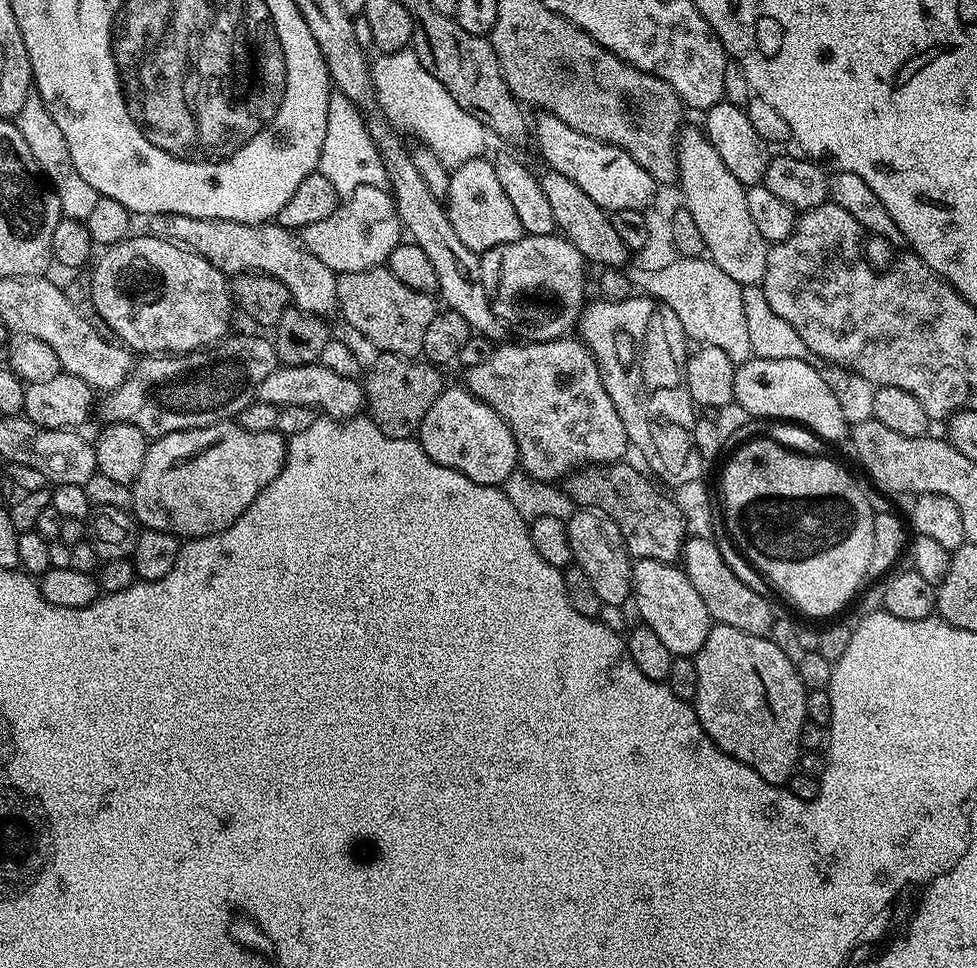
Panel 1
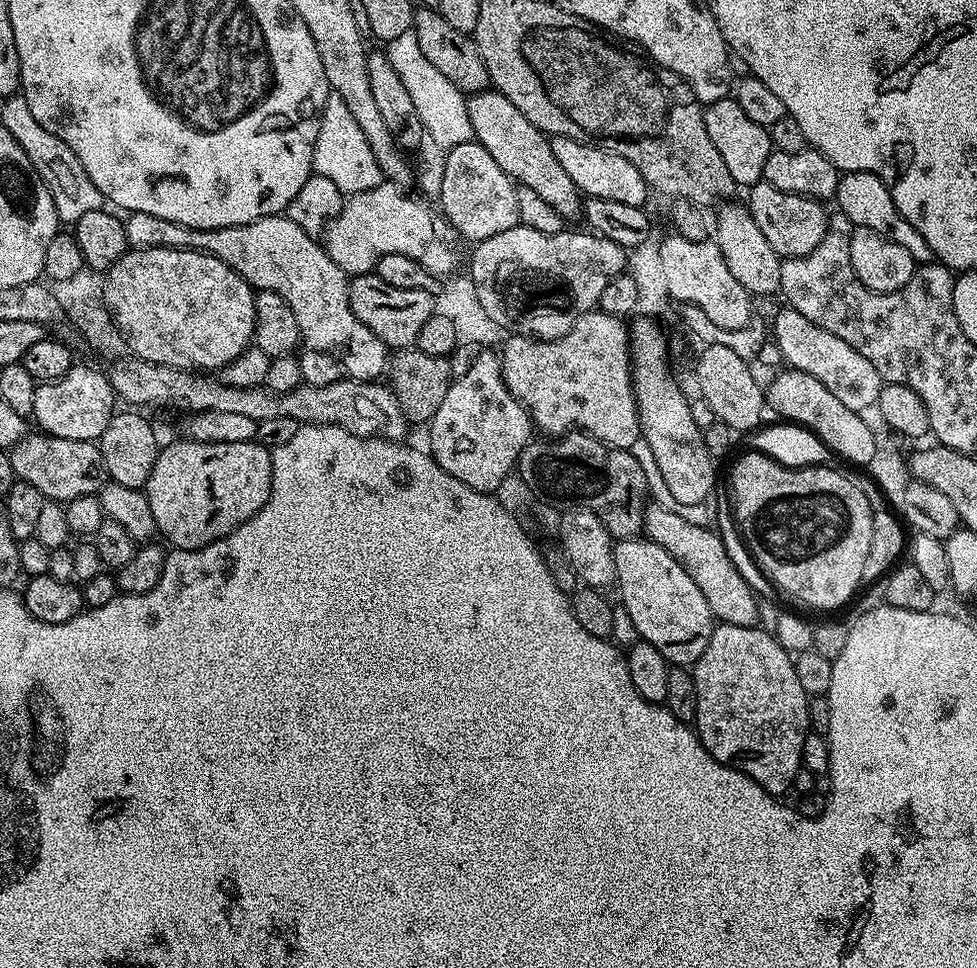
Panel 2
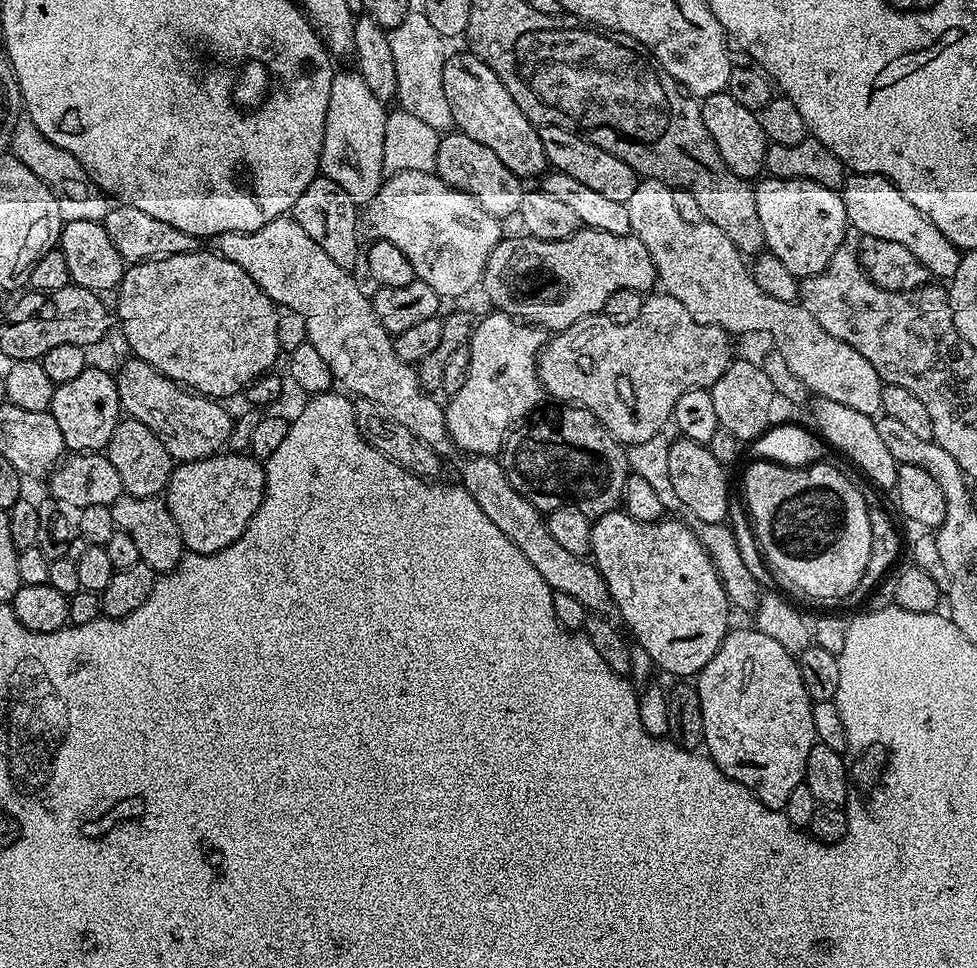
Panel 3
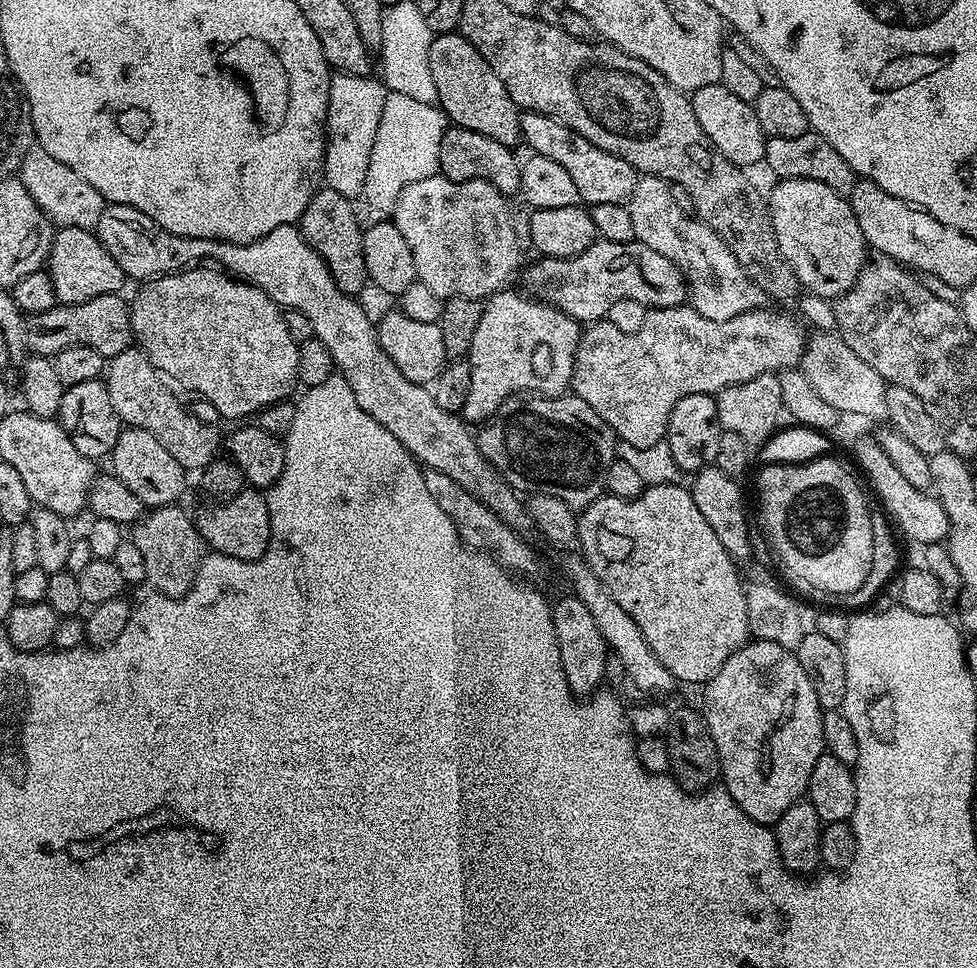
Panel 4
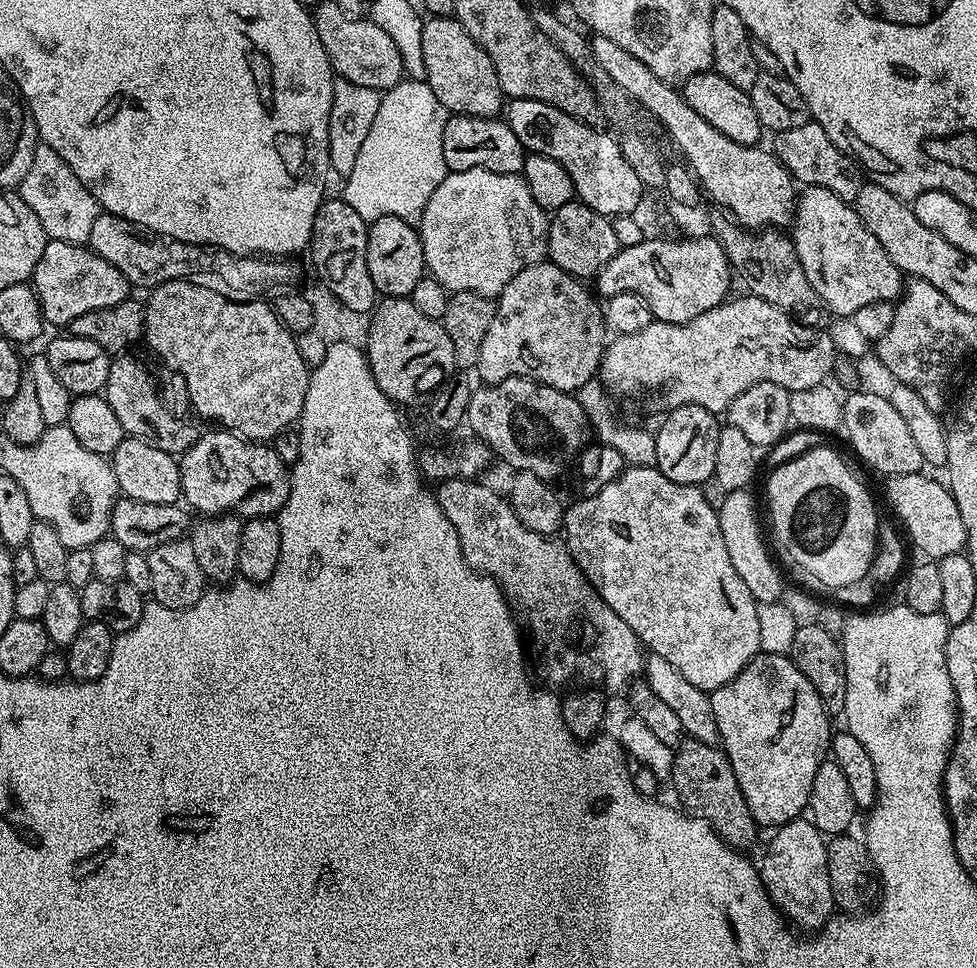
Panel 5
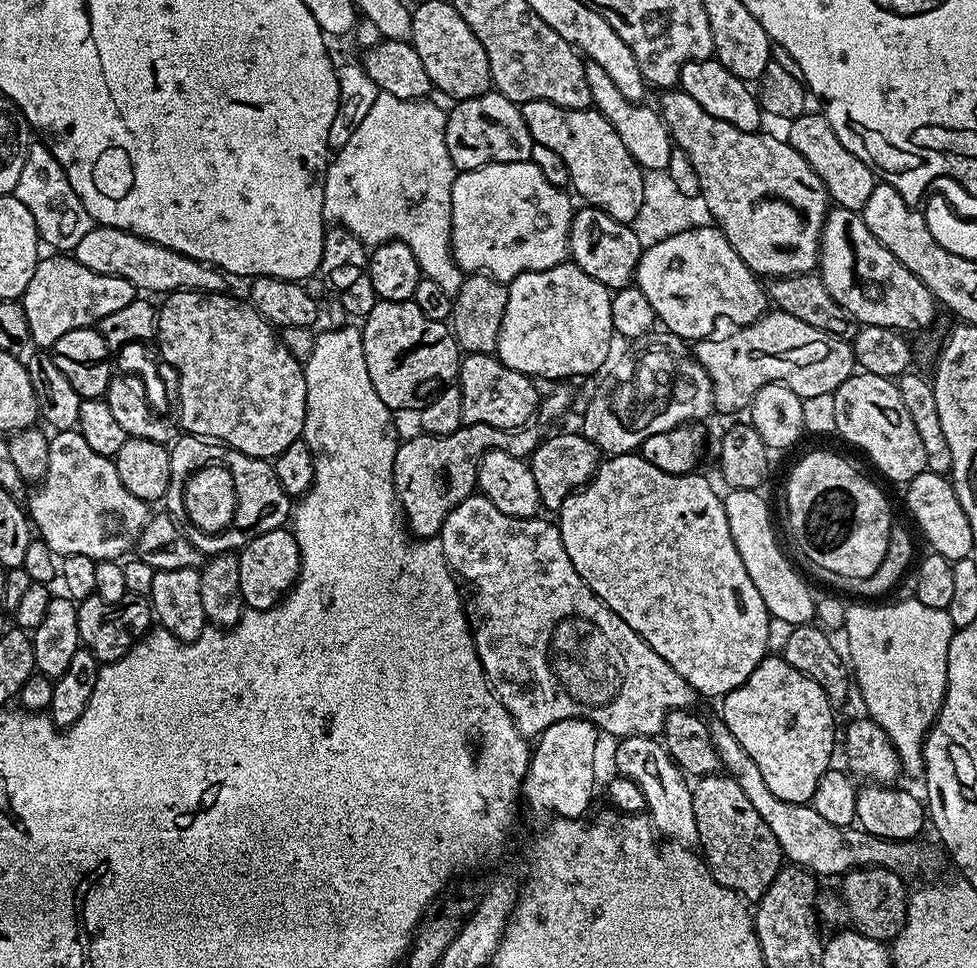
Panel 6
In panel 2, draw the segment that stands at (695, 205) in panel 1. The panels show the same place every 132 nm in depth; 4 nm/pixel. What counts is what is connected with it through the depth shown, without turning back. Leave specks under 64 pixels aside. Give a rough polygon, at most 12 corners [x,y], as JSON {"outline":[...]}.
{"outline":[[724,202],[714,239],[753,297],[780,287],[780,261],[743,203]]}

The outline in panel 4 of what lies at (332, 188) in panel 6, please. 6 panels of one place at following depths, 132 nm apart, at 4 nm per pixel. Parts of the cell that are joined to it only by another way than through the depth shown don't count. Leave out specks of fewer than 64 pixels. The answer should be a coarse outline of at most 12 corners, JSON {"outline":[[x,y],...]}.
{"outline":[[387,93],[363,199],[386,212],[437,175],[448,119]]}

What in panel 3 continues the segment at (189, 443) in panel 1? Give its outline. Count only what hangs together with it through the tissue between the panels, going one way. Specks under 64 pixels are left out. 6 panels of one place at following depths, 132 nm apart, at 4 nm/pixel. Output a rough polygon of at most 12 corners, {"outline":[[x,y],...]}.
{"outline":[[229,450],[177,463],[162,499],[185,549],[248,529],[264,464]]}

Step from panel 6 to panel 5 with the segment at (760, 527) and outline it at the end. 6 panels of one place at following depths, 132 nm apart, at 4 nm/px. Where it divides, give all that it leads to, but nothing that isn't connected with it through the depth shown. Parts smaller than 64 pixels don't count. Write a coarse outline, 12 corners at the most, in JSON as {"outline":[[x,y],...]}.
{"outline":[[751,491],[718,504],[722,538],[757,605],[781,599]]}

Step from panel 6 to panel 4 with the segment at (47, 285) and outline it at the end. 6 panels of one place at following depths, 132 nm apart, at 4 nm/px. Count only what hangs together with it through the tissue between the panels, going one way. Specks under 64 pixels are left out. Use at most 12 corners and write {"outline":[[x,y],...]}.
{"outline":[[95,231],[53,235],[46,270],[62,304],[126,283]]}

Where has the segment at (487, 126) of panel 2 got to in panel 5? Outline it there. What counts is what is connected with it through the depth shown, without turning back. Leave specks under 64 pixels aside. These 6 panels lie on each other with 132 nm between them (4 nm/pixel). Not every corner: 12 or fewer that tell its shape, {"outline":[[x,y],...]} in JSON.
{"outline":[[452,16],[424,20],[422,62],[449,113],[501,115],[494,62]]}

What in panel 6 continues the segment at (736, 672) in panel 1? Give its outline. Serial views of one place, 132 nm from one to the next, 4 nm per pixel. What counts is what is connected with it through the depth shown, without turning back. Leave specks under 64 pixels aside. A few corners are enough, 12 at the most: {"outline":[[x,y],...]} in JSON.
{"outline":[[769,654],[719,715],[770,794],[808,804],[838,748],[818,682]]}

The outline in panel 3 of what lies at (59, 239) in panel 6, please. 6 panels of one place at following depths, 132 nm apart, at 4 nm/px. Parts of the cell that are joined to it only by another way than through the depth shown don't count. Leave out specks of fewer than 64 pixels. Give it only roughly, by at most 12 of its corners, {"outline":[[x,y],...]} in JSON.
{"outline":[[32,120],[10,152],[54,194],[61,221],[103,222],[109,197]]}

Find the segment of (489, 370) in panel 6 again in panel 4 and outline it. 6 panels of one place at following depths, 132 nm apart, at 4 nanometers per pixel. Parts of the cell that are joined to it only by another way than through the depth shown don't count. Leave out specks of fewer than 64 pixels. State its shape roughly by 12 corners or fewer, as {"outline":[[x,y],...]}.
{"outline":[[575,394],[513,396],[476,444],[509,488],[605,495],[612,427]]}

